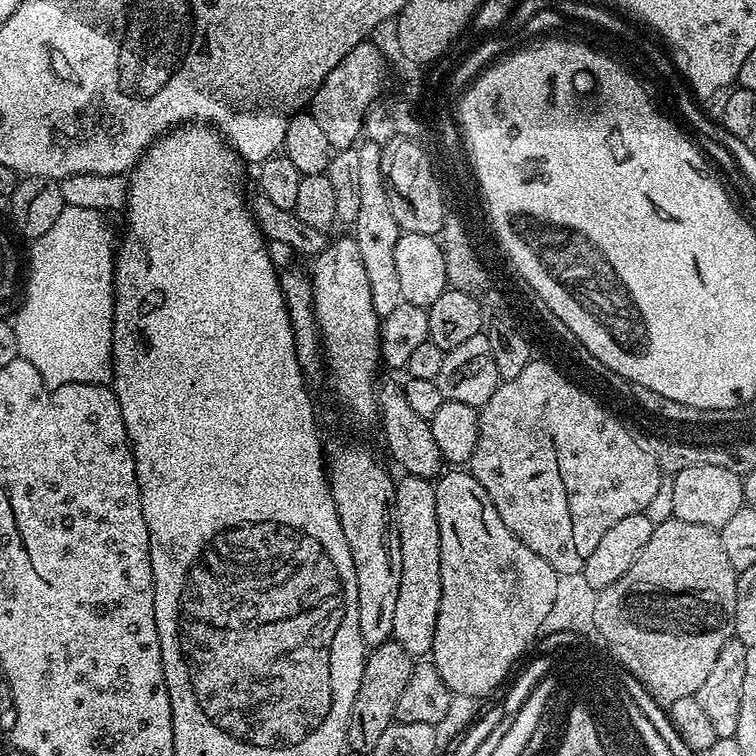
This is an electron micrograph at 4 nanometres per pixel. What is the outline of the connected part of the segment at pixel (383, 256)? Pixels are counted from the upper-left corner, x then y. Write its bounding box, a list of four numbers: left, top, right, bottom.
[354,142,404,318]

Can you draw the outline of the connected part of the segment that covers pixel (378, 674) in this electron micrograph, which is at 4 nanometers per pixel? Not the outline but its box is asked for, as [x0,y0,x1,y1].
[347,640,414,754]

